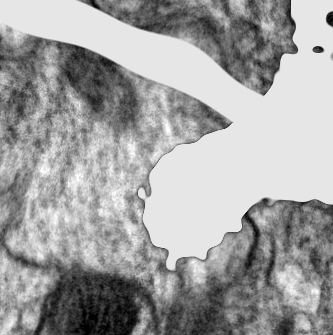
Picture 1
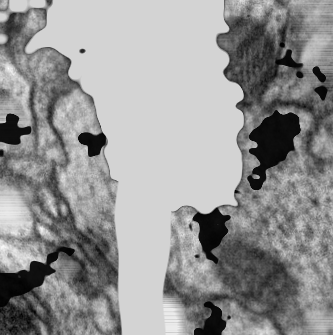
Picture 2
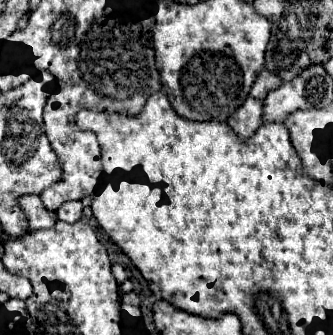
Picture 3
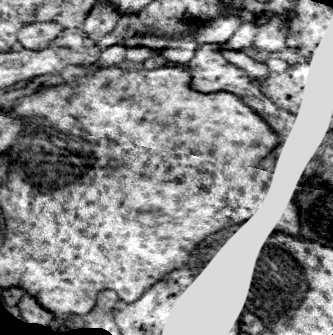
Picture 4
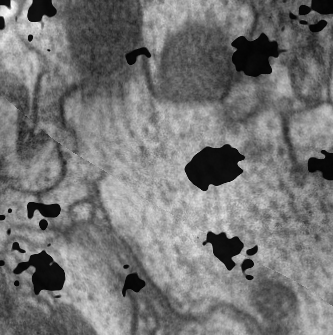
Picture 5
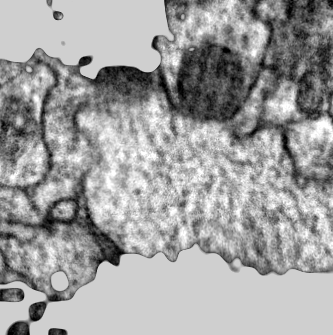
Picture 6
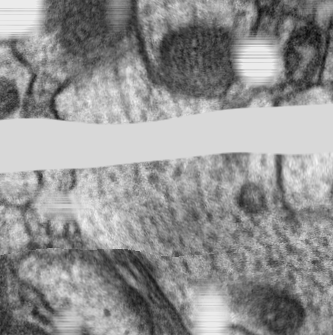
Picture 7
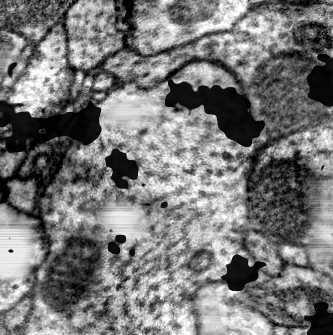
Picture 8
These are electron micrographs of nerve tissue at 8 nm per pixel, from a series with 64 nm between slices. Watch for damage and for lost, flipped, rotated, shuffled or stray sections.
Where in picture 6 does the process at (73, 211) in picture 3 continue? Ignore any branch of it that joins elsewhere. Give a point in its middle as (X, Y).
(65, 211)

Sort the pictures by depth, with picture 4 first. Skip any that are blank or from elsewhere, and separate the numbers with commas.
4, 1, 2, 8, 7, 5, 6, 3

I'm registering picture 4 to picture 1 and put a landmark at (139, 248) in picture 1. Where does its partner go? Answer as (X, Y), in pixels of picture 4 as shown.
(202, 195)

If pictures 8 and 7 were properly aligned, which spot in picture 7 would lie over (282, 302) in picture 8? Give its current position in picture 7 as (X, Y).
(299, 67)

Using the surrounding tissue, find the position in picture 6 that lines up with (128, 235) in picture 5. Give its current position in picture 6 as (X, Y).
(110, 229)

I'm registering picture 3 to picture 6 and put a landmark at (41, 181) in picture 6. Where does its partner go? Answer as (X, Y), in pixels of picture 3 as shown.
(48, 182)

